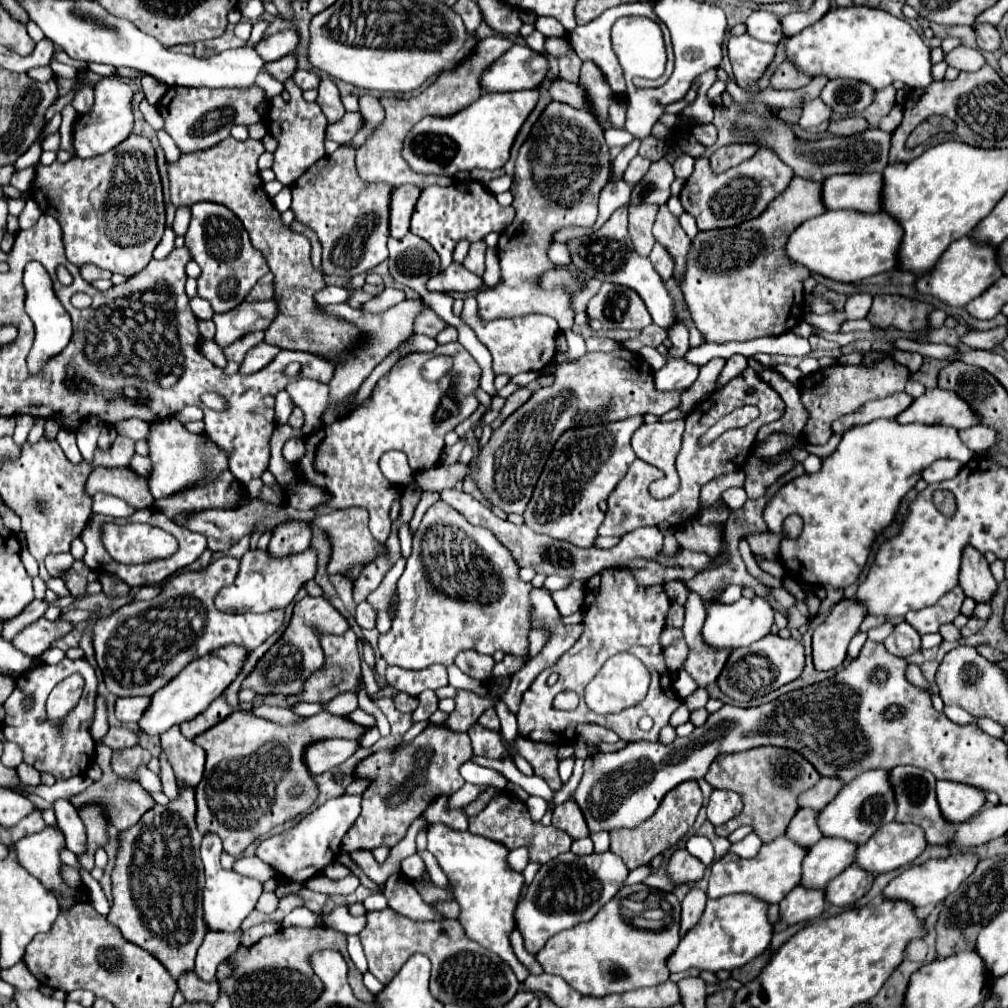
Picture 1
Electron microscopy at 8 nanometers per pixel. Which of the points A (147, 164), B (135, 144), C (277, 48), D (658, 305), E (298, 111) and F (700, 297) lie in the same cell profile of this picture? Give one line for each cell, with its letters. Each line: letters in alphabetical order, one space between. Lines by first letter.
A B
C
D
E
F

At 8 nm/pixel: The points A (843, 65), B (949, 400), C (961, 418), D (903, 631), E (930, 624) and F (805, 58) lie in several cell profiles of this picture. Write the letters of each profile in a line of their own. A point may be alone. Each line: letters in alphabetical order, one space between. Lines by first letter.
A F
B C
D
E

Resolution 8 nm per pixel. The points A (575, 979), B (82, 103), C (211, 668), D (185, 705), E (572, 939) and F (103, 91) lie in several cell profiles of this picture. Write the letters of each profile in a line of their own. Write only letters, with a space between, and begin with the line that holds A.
A E
B
C D
F

